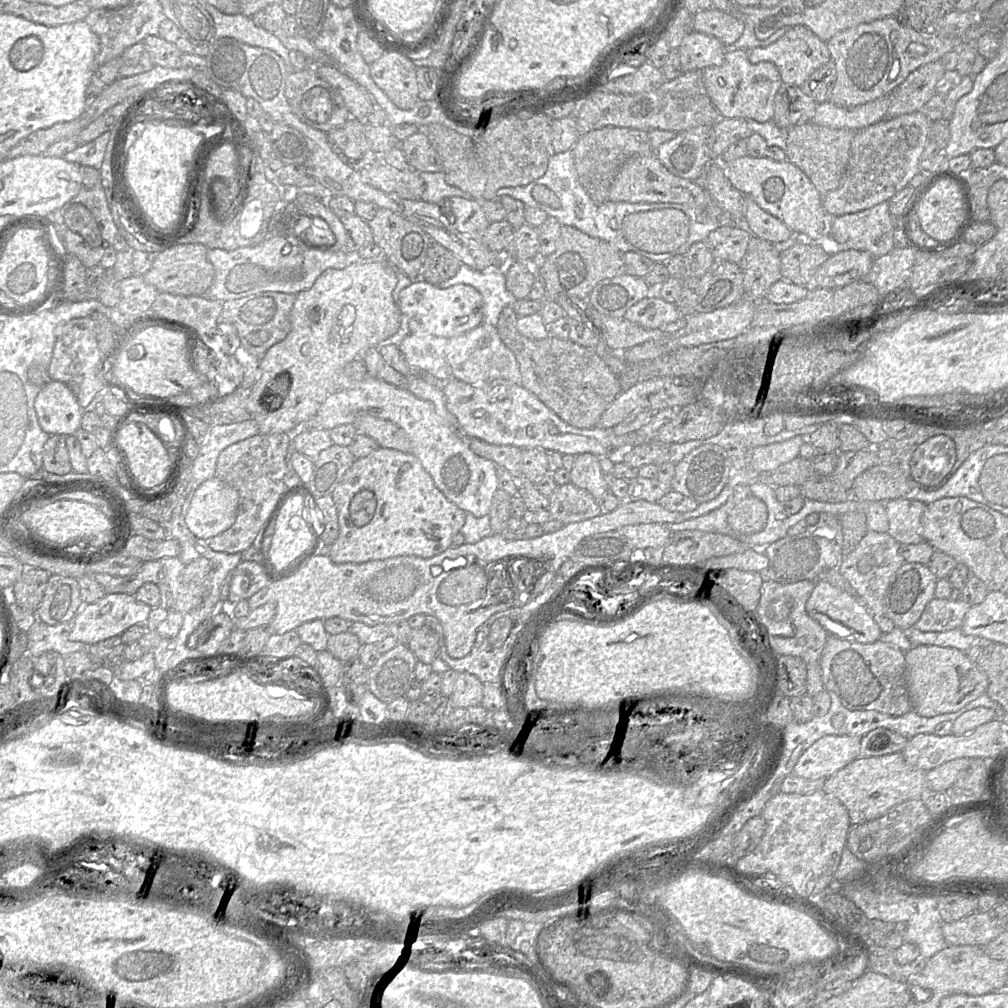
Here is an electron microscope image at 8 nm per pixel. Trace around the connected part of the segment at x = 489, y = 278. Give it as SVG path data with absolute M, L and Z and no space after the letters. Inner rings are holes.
M500 262L483 270L474 270L461 264L457 273L450 279L439 283L440 289L456 284L467 284L474 287L483 299L483 323L496 327L498 318L507 306L517 300L506 288L505 265Z

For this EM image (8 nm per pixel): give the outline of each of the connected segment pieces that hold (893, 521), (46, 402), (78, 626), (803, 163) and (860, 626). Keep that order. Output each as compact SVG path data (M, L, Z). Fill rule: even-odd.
M898 498L888 501L885 510L889 522L888 534L901 545L924 541L921 517L926 507L921 501Z
M49 380L37 395L34 408L38 422L49 435L69 436L81 426L83 409L71 388L57 380Z
M124 593L106 594L91 604L85 604L73 619L71 641L93 645L110 637L119 637L133 625L145 625L152 607L138 601L134 595Z
M808 121L790 127L786 132L786 160L801 169L822 195L837 189L848 165L855 131L829 128Z
M823 579L815 582L806 603L806 612L827 631L829 636L862 644L874 643L882 636L879 626L855 595L848 594Z

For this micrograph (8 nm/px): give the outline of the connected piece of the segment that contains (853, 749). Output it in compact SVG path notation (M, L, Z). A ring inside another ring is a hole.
M826 735L811 745L794 766L795 776L827 779L859 757L862 737Z

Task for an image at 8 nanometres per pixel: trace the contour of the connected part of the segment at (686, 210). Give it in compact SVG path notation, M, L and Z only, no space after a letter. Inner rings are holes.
M572 149L553 153L549 158L545 174L525 186L504 187L497 191L497 198L510 196L525 204L525 206L538 208L555 217L561 225L573 226L585 234L604 240L616 247L621 253L635 252L649 258L655 263L666 263L672 257L685 253L696 242L703 242L708 234L716 230L720 225L719 219L712 218L704 210L680 203L629 203L606 201L602 204L594 203L578 181ZM536 185L543 185L549 188L559 199L560 207L555 209L549 205L537 202L532 197L532 190Z

